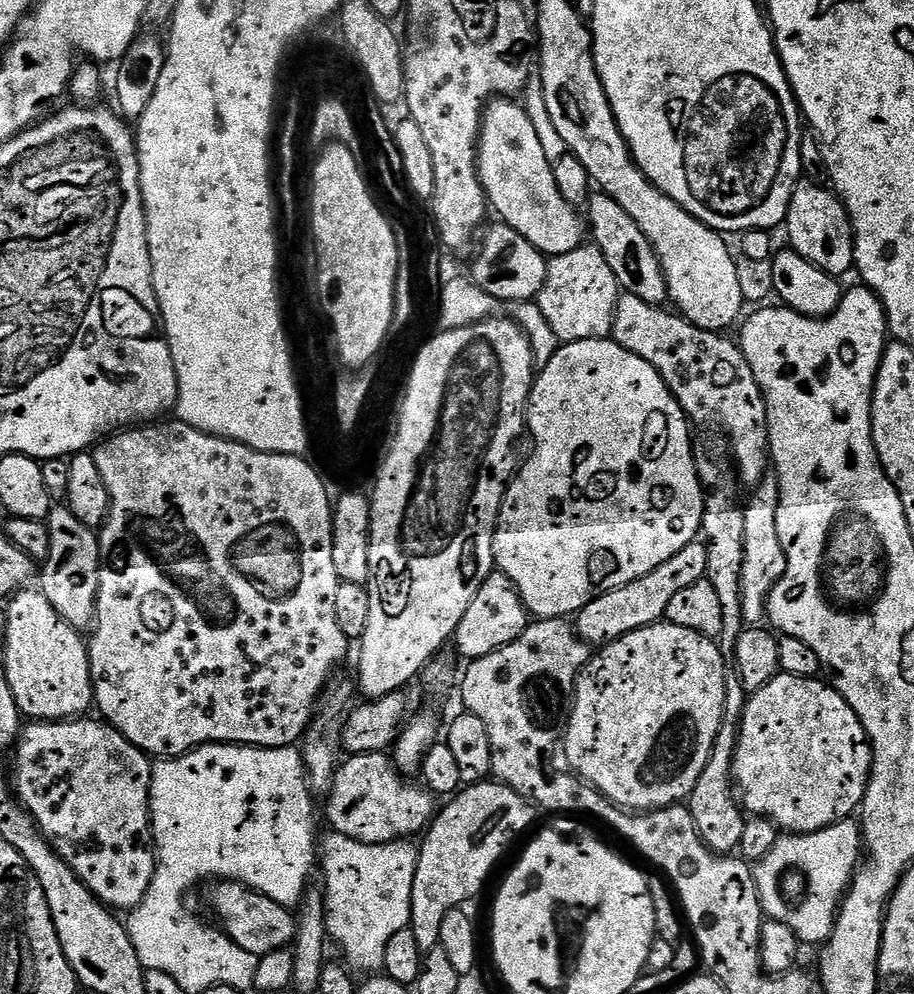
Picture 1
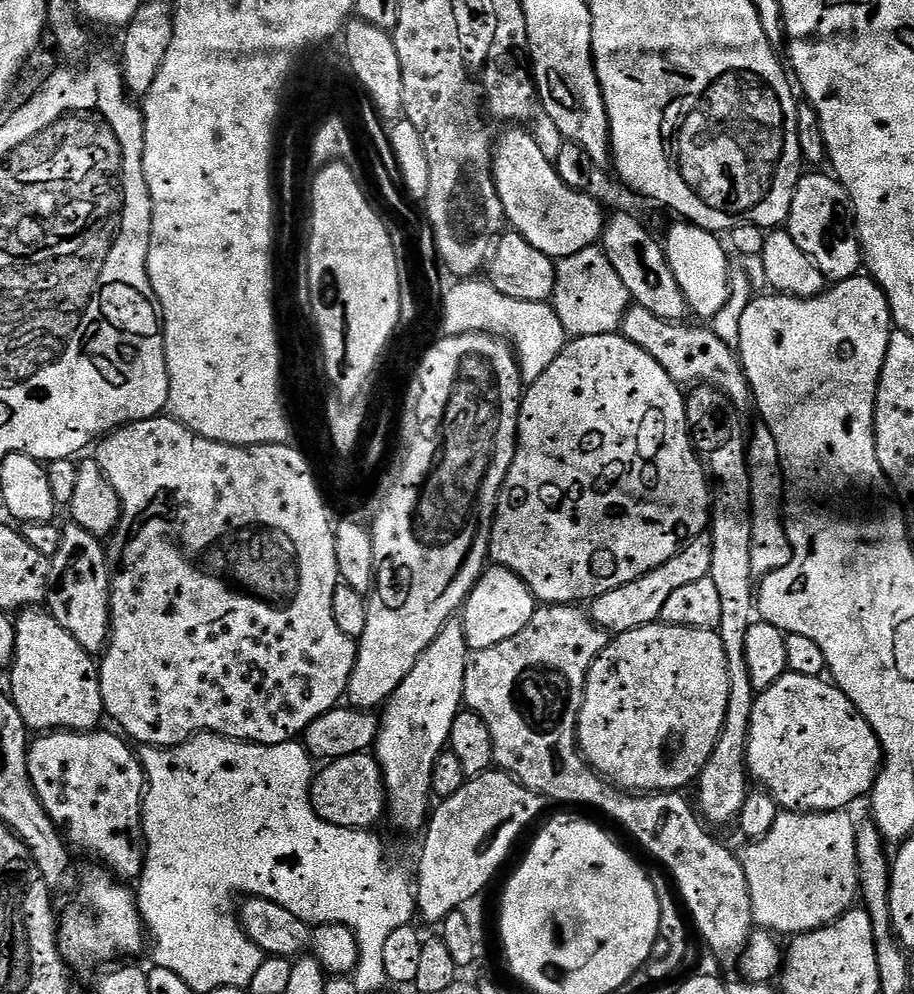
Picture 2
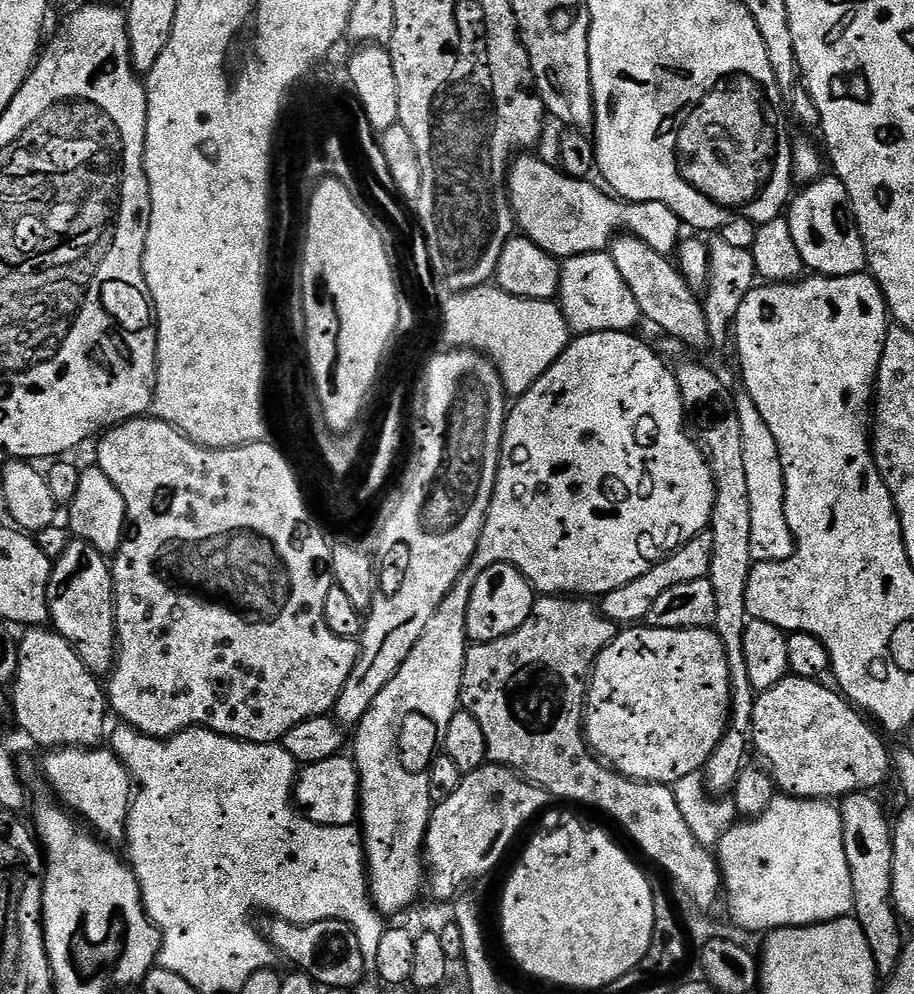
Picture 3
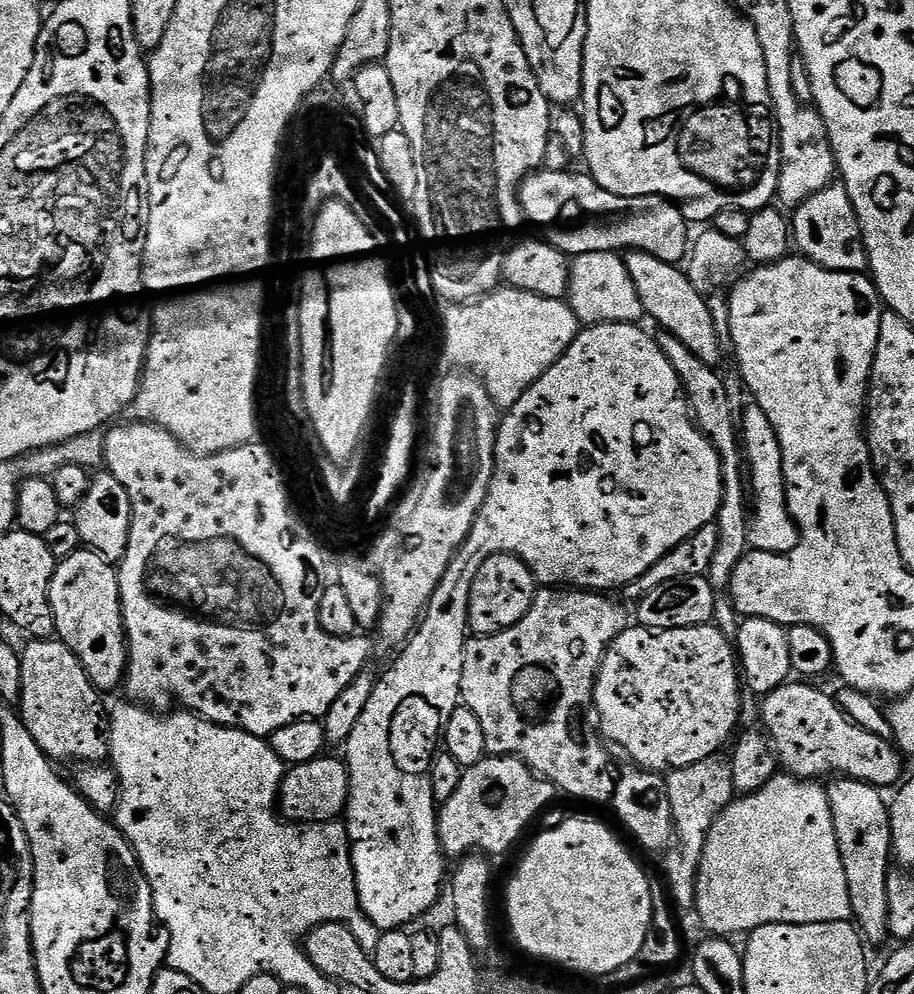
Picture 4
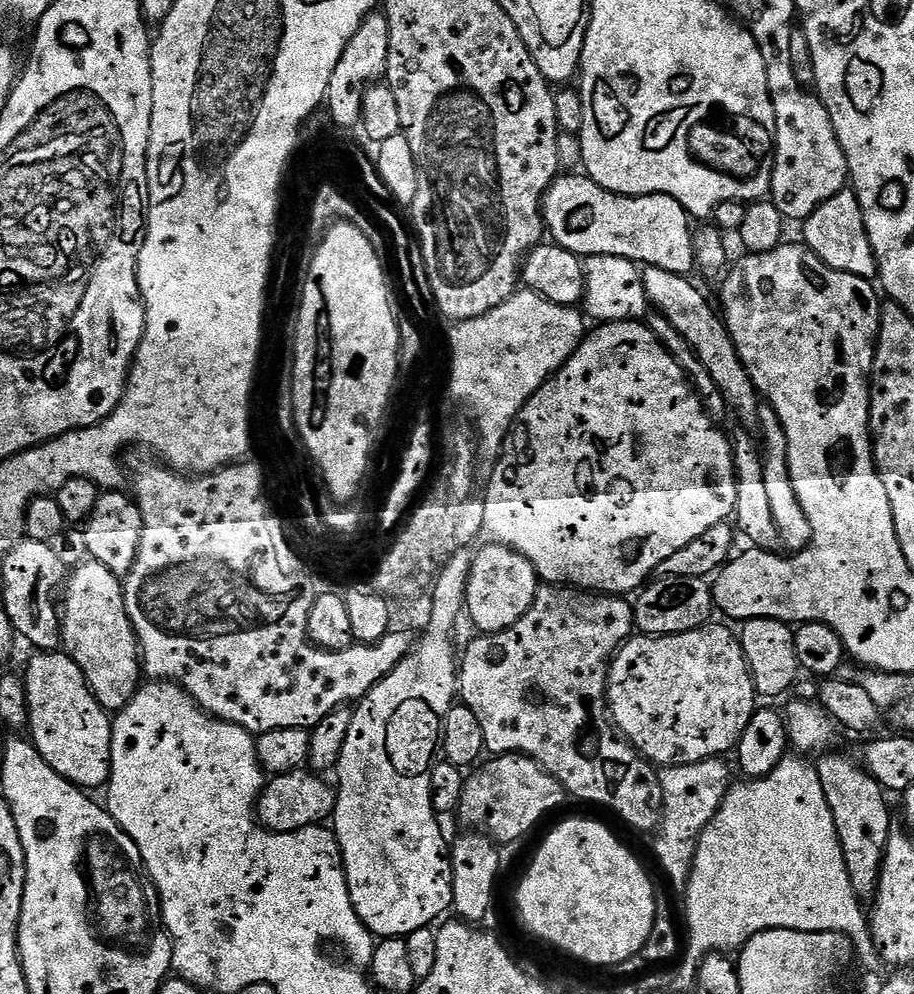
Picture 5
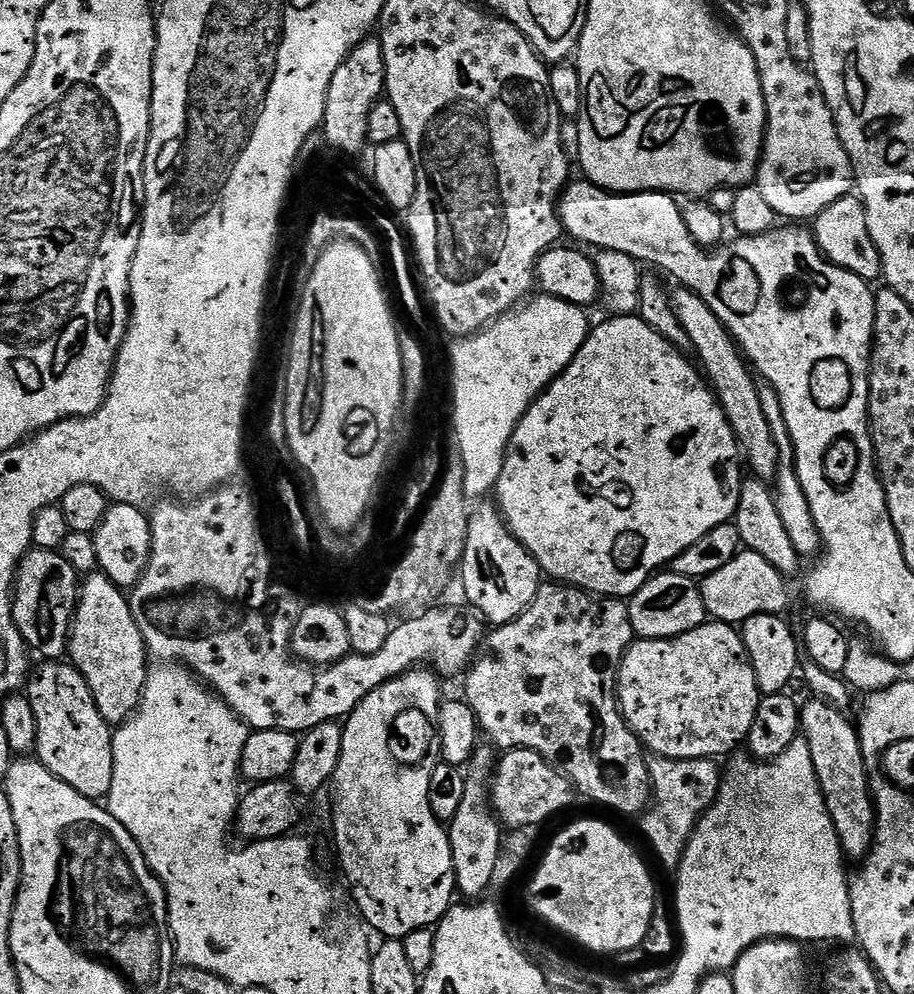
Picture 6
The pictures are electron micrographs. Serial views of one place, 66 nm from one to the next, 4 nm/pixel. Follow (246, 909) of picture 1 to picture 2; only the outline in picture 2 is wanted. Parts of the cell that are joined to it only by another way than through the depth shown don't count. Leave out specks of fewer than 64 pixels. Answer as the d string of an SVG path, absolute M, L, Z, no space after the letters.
M263 898L245 899L238 915L245 934L268 956L299 958L305 953L311 954L324 967L329 977L348 976L352 971L357 971L360 951L356 935L351 928L341 924L306 924L294 914L290 914L288 908Z

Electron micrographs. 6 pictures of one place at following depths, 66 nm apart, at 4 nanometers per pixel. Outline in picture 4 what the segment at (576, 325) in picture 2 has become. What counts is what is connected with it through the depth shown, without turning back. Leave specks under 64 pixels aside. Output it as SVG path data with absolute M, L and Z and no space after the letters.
M595 251L575 257L569 269L568 303L576 319L587 327L602 324L637 324L646 313L630 278L625 259L615 252Z

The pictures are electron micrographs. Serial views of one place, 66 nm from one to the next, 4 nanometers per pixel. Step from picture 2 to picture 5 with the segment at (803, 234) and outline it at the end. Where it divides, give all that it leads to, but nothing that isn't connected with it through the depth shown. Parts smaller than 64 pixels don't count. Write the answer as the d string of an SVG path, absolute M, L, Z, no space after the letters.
M845 190L834 194L834 198L822 202L822 206L818 206L818 210L814 210L814 214L810 214L807 220L803 221L802 228L804 228L803 243L827 268L854 274L863 280L877 279L876 252L870 246L862 206L855 191Z

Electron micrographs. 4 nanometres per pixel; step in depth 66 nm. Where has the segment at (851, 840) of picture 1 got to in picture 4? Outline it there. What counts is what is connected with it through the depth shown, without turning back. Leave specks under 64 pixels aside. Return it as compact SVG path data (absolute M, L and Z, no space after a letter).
M777 774L772 780L763 787L762 791L741 795L739 798L733 799L728 809L721 814L706 840L706 850L702 854L702 862L700 863L700 873L696 875L696 909L704 923L705 933L711 934L716 938L736 938L739 932L743 934L751 934L755 928L761 928L767 924L821 924L822 922L830 922L831 924L842 924L852 920L852 911L850 910L850 890L846 886L846 870L842 870L842 854L838 850L838 838L834 834L834 818L830 814L830 802L828 801L828 793L823 787L819 788L819 783L810 780L801 780L798 776L791 774Z

